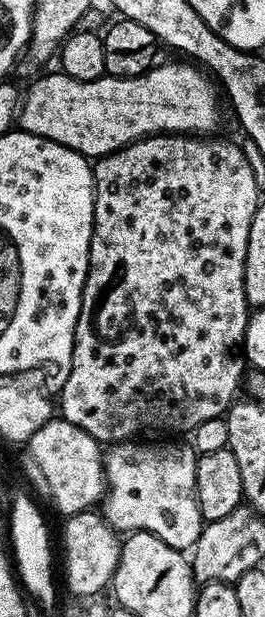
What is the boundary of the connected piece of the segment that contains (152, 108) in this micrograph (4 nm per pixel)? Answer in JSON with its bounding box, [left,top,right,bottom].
[18,64,219,160]

